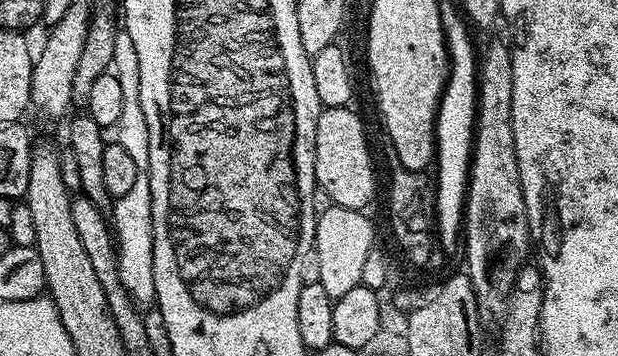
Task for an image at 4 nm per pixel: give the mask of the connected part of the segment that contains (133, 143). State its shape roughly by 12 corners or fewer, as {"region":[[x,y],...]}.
{"region":[[124,31],[112,72],[124,111],[120,143],[136,189],[114,204],[112,234],[123,287],[155,304],[148,123],[140,59]]}

